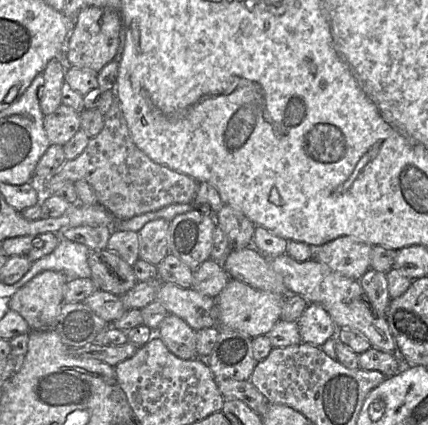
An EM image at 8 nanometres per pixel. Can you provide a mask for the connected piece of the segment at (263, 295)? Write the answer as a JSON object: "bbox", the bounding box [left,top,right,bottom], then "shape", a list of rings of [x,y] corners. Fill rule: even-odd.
{"bbox":[215,278,284,338],"shape":[[[230,278],[224,289],[215,298],[219,329],[228,329],[250,338],[267,335],[281,318],[284,302],[282,296],[258,290],[241,281]]]}

